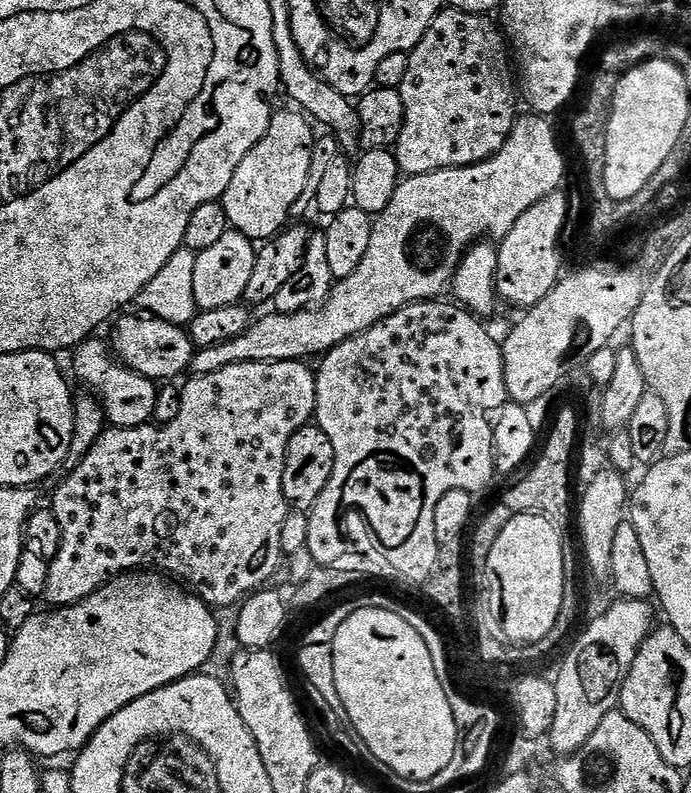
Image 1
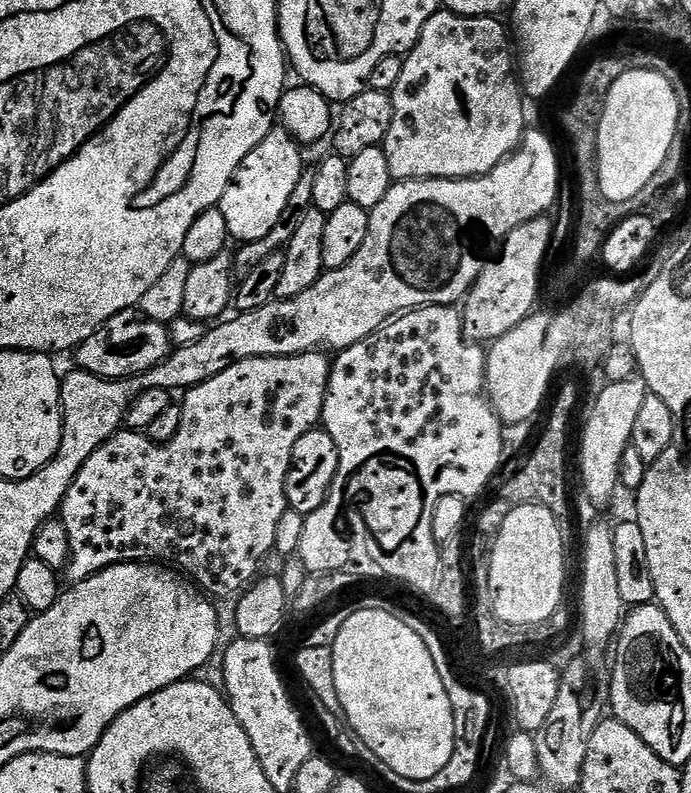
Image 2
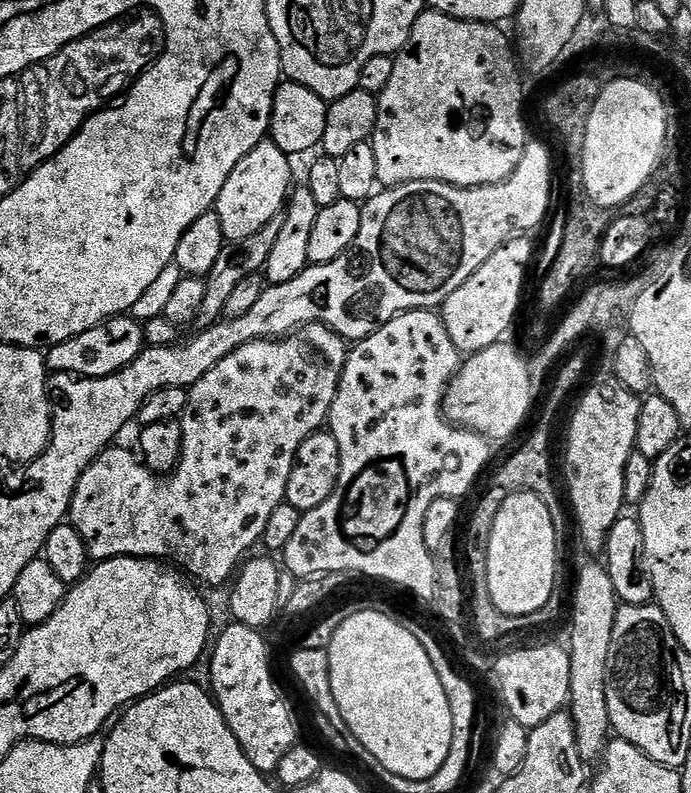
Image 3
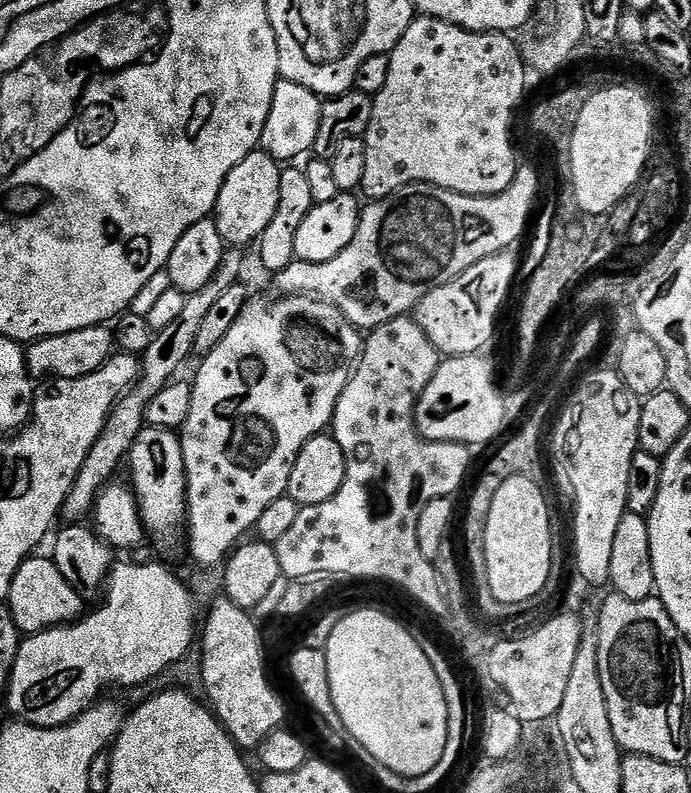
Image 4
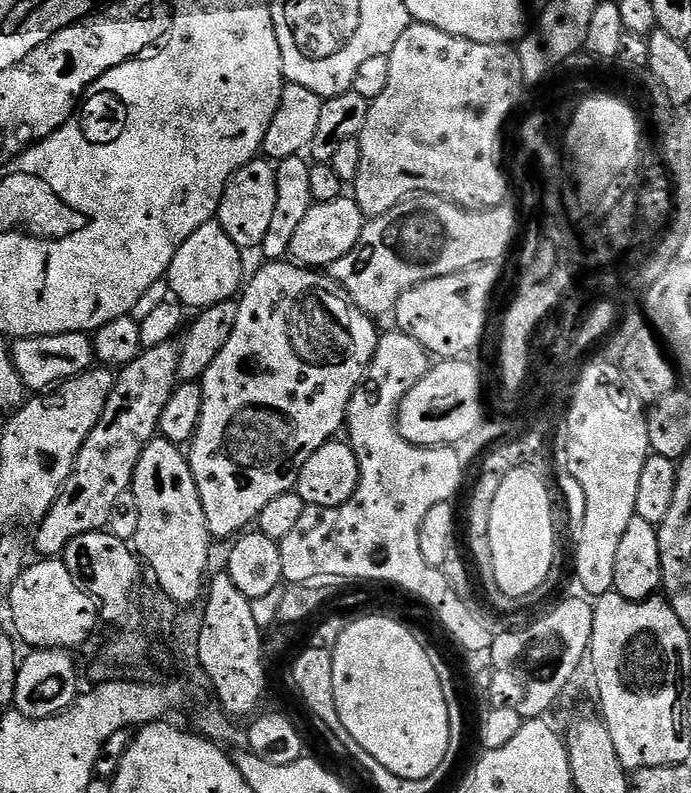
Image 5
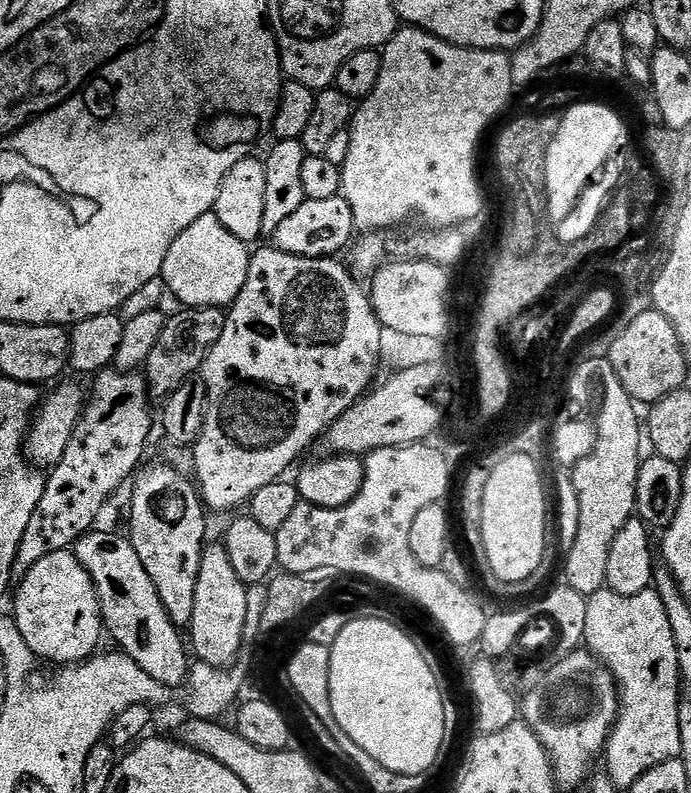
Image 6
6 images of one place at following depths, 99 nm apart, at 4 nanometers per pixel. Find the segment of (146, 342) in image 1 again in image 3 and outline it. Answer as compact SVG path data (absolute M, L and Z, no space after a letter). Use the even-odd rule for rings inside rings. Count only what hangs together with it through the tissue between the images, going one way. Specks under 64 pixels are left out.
M121 314L86 330L86 334L78 334L74 338L66 338L66 342L51 345L46 352L46 363L53 373L68 372L71 376L102 378L128 366L145 347L141 321L133 320L131 315Z

